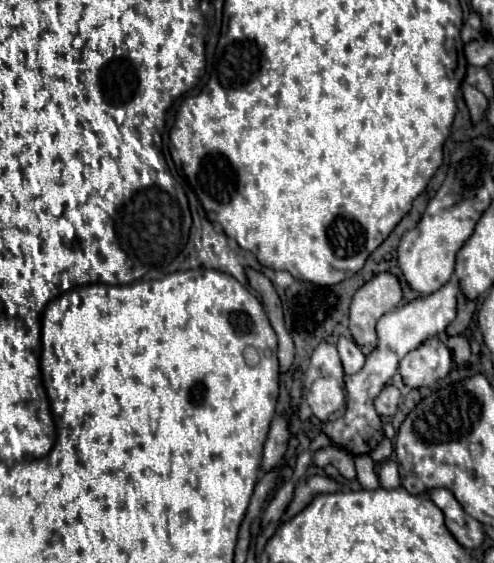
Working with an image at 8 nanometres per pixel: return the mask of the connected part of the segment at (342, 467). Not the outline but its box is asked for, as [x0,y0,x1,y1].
[314,446,356,480]

